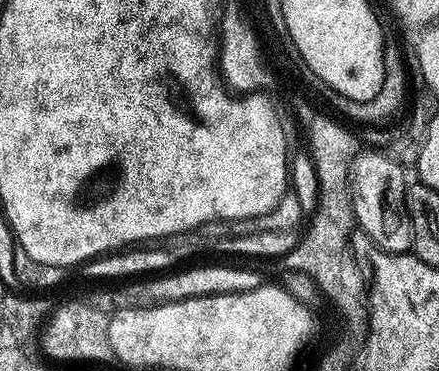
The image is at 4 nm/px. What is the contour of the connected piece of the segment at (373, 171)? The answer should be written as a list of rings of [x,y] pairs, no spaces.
[[[362,151],[349,169],[349,185],[353,194],[353,220],[377,244],[382,253],[408,253],[413,247],[413,228],[405,209],[405,173],[388,157],[388,152]]]

